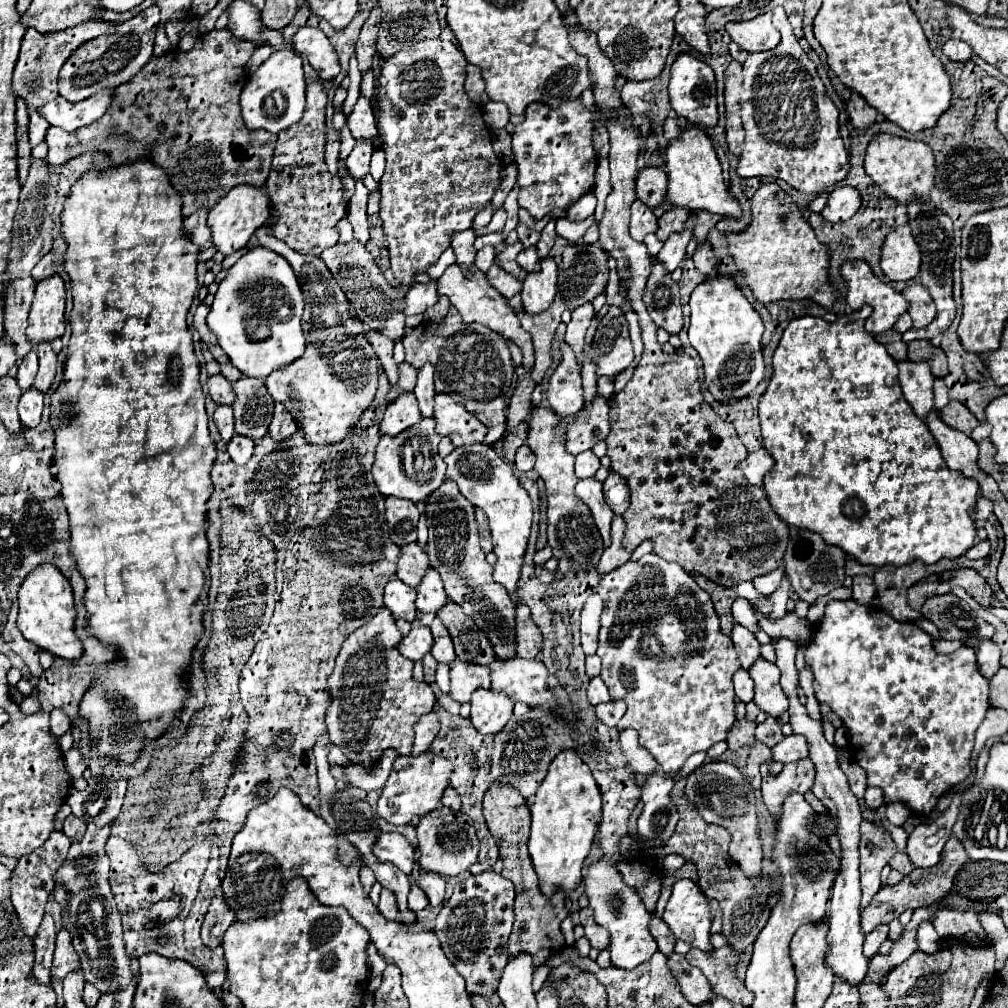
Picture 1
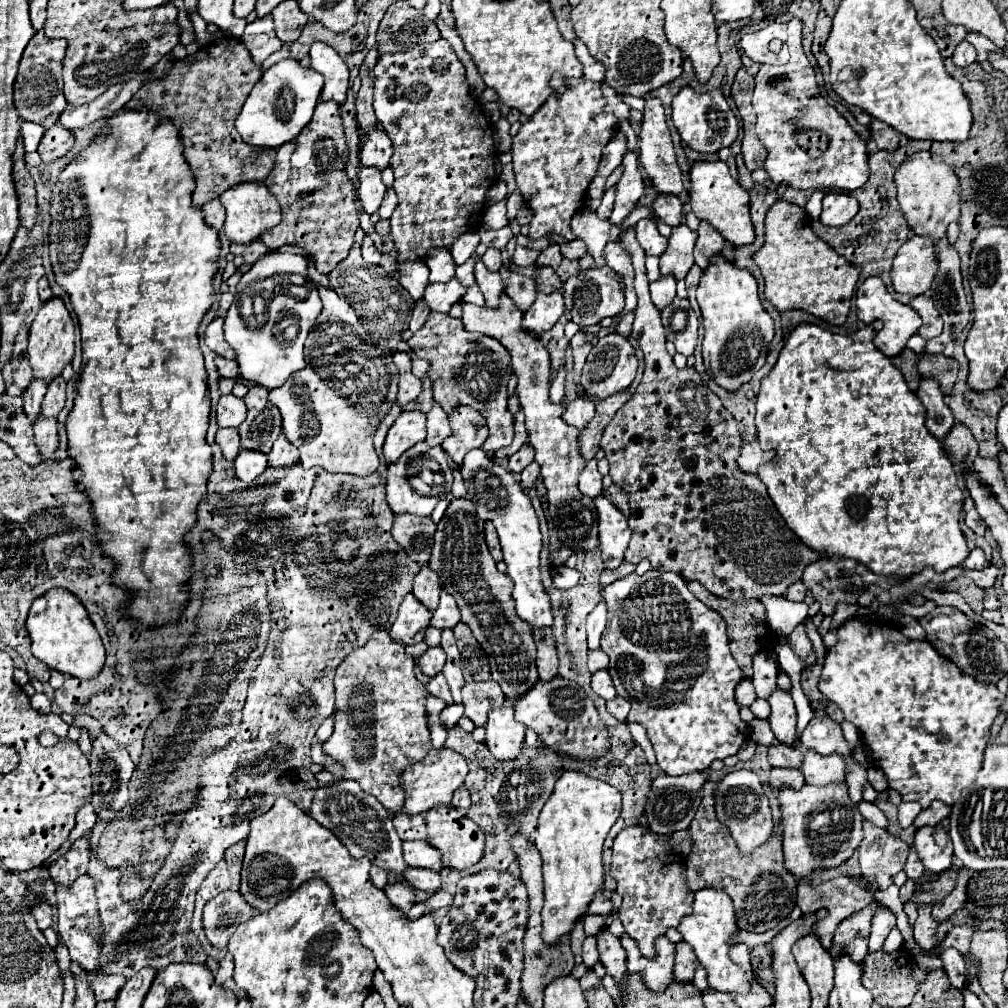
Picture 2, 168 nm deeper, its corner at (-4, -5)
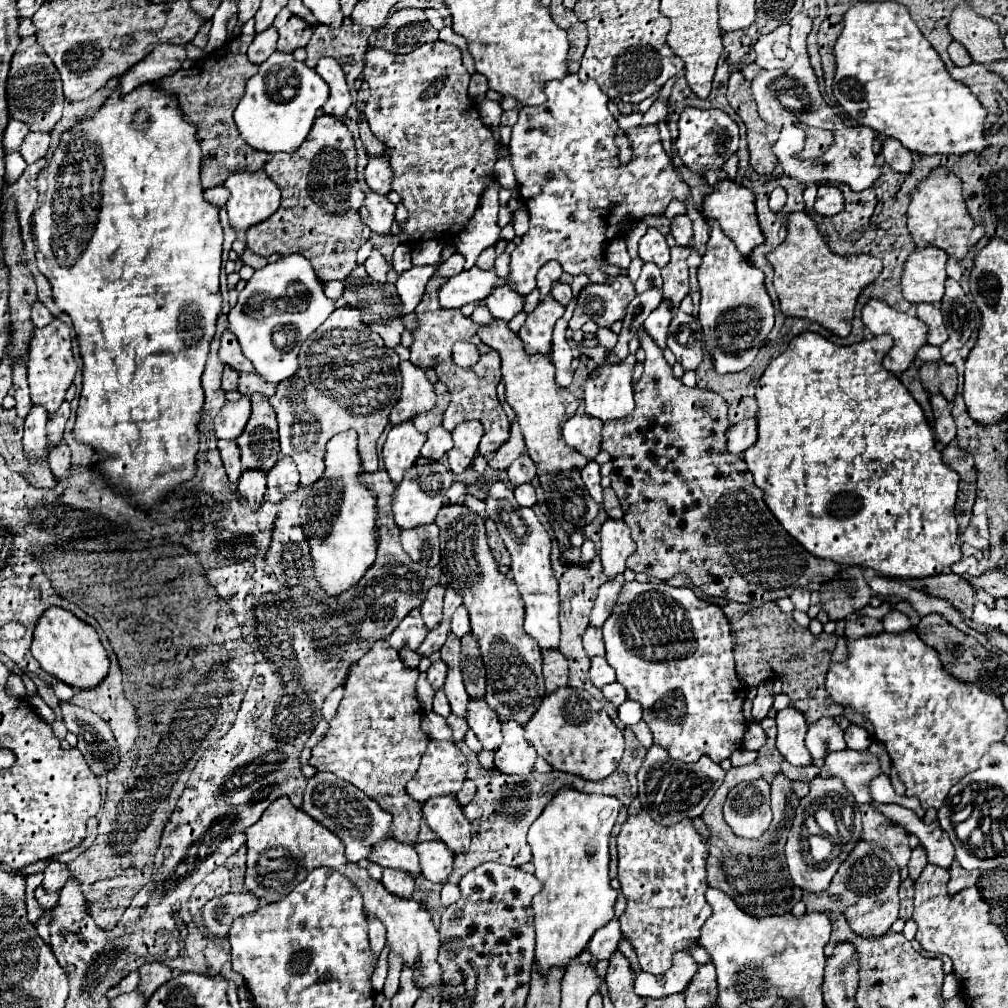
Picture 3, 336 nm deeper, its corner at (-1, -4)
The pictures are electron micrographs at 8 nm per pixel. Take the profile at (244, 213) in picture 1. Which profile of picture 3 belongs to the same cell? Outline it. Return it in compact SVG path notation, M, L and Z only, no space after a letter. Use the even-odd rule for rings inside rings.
M265 171L233 173L223 185L231 193L225 207L229 225L235 231L247 231L249 227L269 219L279 209L281 191Z

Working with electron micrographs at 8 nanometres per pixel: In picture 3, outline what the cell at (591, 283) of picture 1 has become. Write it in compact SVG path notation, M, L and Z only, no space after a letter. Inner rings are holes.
M627 275L607 277L607 283L587 283L575 297L575 311L569 327L581 329L587 321L611 327L625 317L625 309L635 297L635 287Z

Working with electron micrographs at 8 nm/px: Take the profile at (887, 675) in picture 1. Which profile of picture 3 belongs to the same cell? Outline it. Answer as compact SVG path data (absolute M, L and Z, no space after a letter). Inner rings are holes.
M883 631L879 635L847 639L847 653L849 655L845 661L829 665L825 679L827 693L835 703L857 711L871 721L873 737L885 745L897 777L907 789L907 797L917 797L925 811L931 807L943 807L949 789L979 767L979 759L987 747L991 743L1003 741L1007 731L1007 711L1001 703L1001 697L983 693L979 687L947 675L943 663L939 663L939 655L933 651L933 647L927 647L915 631Z

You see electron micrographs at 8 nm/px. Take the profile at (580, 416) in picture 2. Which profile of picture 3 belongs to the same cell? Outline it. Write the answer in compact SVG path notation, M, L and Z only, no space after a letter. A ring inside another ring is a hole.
M571 415L563 425L563 439L569 447L581 451L587 459L593 459L599 453L601 443L601 419L591 419L589 415Z

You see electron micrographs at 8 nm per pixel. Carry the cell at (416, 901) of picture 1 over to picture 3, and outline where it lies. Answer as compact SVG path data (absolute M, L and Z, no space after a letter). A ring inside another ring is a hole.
M445 883L443 889L441 889L441 903L445 907L449 907L451 903L455 903L459 899L459 887L457 885L451 885L451 883Z

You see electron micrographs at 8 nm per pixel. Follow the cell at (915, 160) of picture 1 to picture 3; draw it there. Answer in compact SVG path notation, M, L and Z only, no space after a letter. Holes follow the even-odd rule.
M937 167L911 191L907 227L917 247L939 247L957 259L963 259L969 247L973 247L985 235L983 227L977 225L967 213L961 195L961 179L947 167Z

